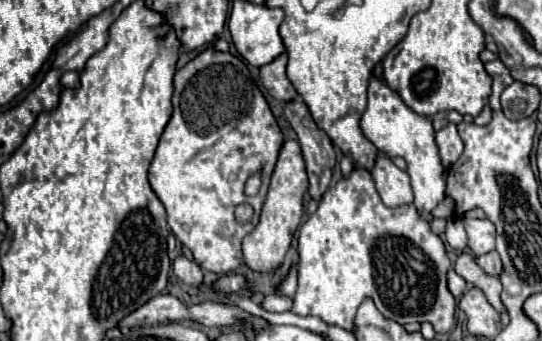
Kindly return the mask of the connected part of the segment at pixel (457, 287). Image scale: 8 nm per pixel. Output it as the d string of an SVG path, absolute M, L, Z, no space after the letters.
M453 269L449 271L449 289L451 289L451 293L459 299L461 295L463 295L463 291L465 291L465 287L467 287L467 283L465 283L465 279L463 277L459 277Z

